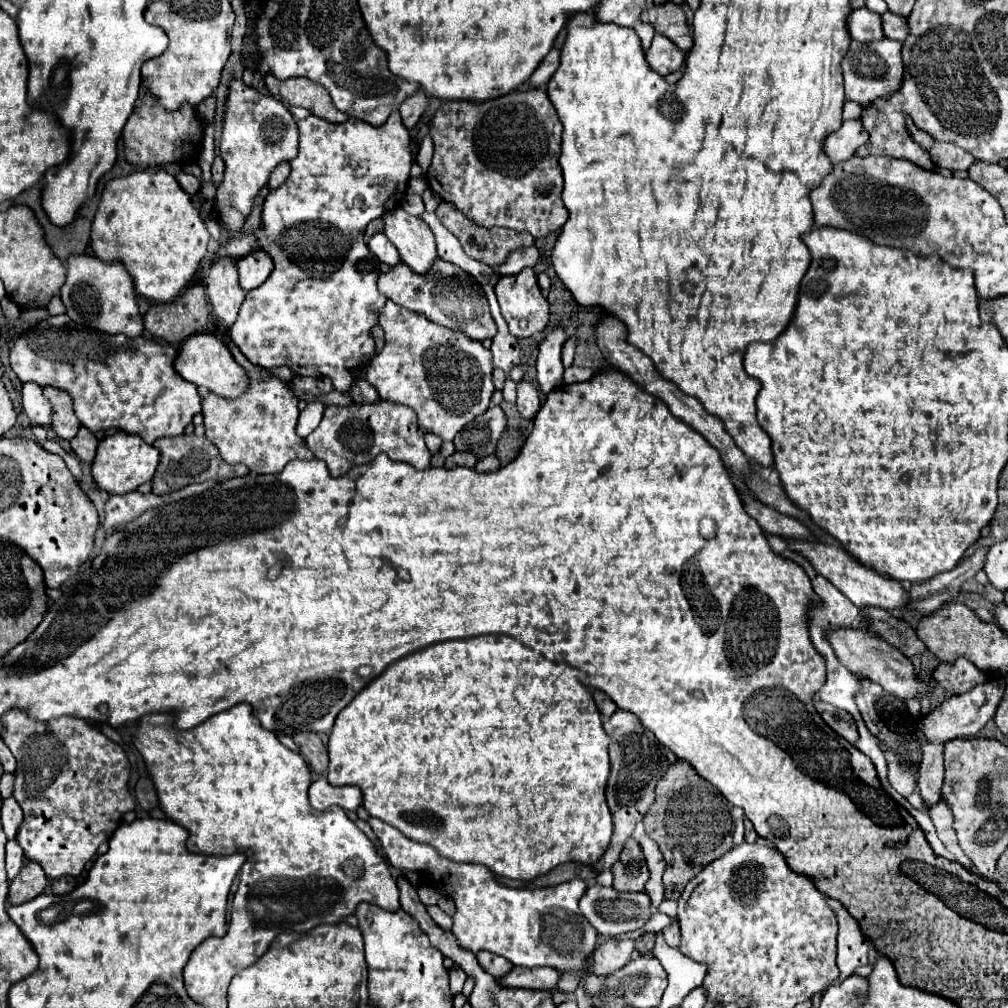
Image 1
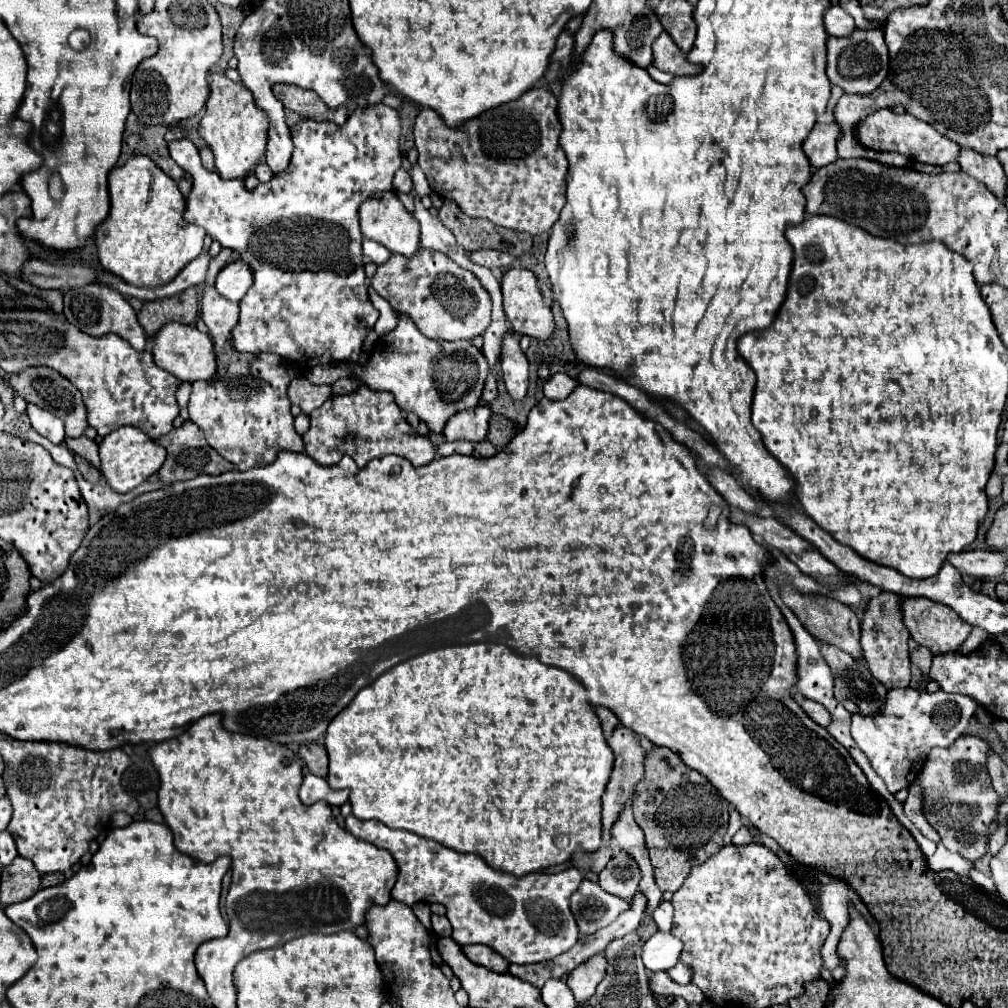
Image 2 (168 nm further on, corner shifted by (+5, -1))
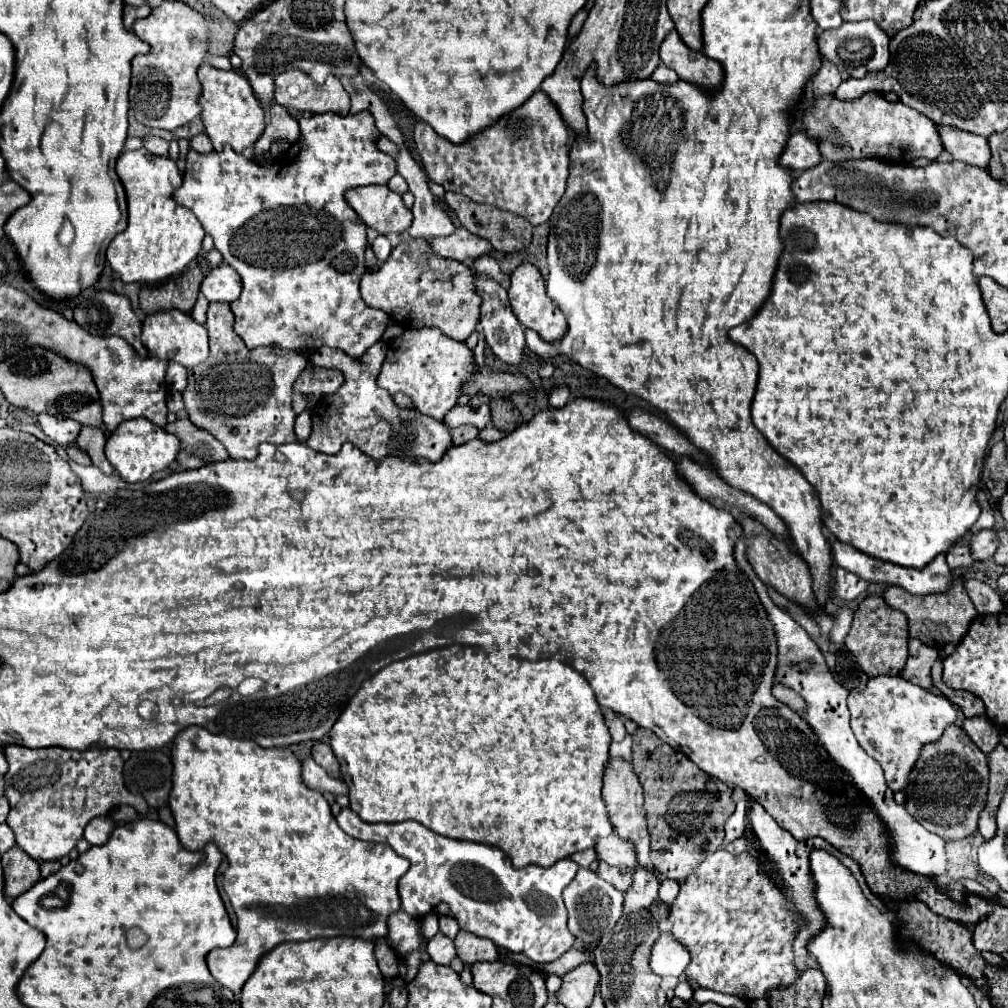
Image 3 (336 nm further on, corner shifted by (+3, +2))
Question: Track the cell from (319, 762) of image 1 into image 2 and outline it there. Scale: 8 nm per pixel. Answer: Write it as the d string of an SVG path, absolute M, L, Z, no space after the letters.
M306 743L298 749L298 755L302 757L302 761L306 763L310 773L314 773L318 777L328 775L328 755L326 755L326 749L322 745Z

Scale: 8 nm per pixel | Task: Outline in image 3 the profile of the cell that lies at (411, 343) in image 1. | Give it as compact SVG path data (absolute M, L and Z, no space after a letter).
M414 328L404 330L402 336L388 342L386 360L378 374L378 386L390 394L402 392L410 396L422 414L444 420L448 410L458 404L458 398L462 396L460 386L464 386L464 378L468 378L472 370L476 370L476 358L466 342L452 340L438 328Z

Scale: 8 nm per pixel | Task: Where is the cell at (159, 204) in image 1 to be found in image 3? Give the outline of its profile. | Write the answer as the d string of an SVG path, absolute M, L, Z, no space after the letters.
M140 148L120 154L116 174L126 190L128 226L108 246L106 260L110 268L122 282L156 282L182 274L202 248L204 228L190 210L184 210L172 198L182 182L176 162Z

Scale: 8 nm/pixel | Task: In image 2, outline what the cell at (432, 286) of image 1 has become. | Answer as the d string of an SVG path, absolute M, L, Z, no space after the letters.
M420 247L412 257L394 253L386 263L378 265L372 277L372 287L394 311L410 317L430 339L474 339L490 325L492 301L488 291L472 271L462 269L440 251Z

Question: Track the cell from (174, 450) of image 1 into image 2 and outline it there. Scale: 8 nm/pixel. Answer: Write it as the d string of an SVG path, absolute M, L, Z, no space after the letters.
M186 419L180 427L172 429L170 433L166 433L166 437L158 437L156 439L158 445L162 445L168 451L168 457L164 461L164 465L158 471L158 477L162 483L172 485L176 481L186 481L186 479L194 479L198 475L220 475L224 471L234 469L224 457L220 457L204 439L202 431L190 421Z

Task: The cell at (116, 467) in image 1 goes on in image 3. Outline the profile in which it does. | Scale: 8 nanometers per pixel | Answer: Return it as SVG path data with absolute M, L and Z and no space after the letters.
M146 418L122 422L106 442L106 458L114 466L118 476L124 478L124 482L150 480L156 472L162 472L164 468L168 468L174 462L178 450L180 450L178 438L174 434L164 432L162 428L156 428Z

